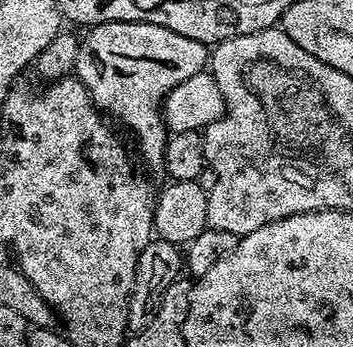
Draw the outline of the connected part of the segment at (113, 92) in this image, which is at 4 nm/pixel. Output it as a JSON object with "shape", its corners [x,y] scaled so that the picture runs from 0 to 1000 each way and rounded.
{"shape":[[[289,66],[238,101],[246,104],[232,104],[212,167],[210,225],[235,236],[283,320],[317,346],[340,343],[394,398],[408,464],[442,487],[459,484],[479,398],[456,317],[462,282],[513,233],[589,190],[589,127],[419,66]]]}

